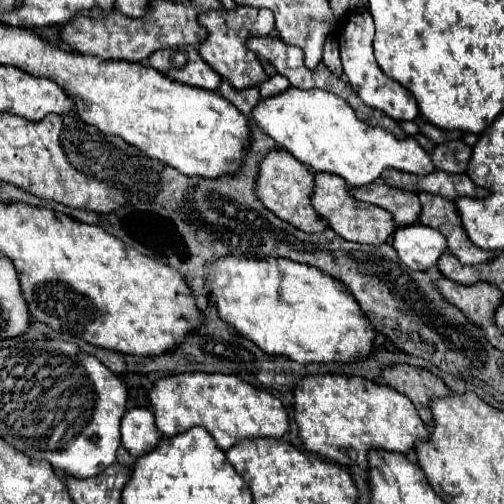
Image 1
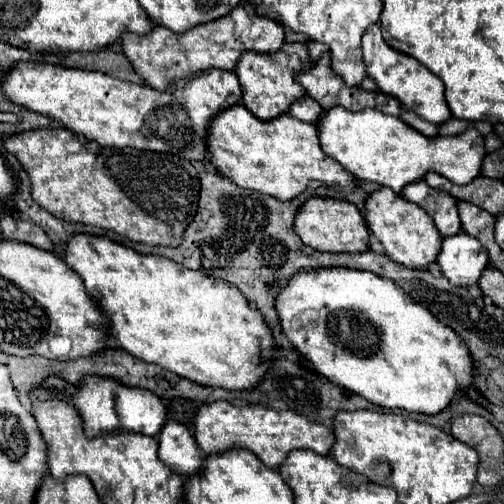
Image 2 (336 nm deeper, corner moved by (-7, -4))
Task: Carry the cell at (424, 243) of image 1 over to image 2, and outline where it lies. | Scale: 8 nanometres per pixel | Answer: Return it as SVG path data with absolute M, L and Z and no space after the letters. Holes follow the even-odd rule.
M470 234L446 236L438 254L442 274L456 286L476 286L488 266L488 250Z

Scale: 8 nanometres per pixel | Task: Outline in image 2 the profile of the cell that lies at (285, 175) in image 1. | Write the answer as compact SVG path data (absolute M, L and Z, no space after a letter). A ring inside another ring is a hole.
M310 198L296 216L296 232L304 244L320 252L366 252L368 250L368 226L360 210L348 200L336 198Z

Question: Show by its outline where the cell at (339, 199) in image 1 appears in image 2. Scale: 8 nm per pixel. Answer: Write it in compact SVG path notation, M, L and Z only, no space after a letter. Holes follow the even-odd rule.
M382 188L370 194L370 198L366 200L366 220L370 232L382 242L386 254L394 262L418 270L424 270L432 262L436 262L442 246L442 236L436 224L432 222L432 218L428 216L428 212L422 210L418 204L404 200L400 194L392 192L390 188Z

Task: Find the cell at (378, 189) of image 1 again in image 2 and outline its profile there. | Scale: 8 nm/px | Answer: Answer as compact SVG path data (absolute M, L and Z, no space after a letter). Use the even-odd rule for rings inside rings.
M424 180L412 182L402 190L402 196L424 208L442 236L452 236L462 230L458 216L458 200L446 192L430 188Z

